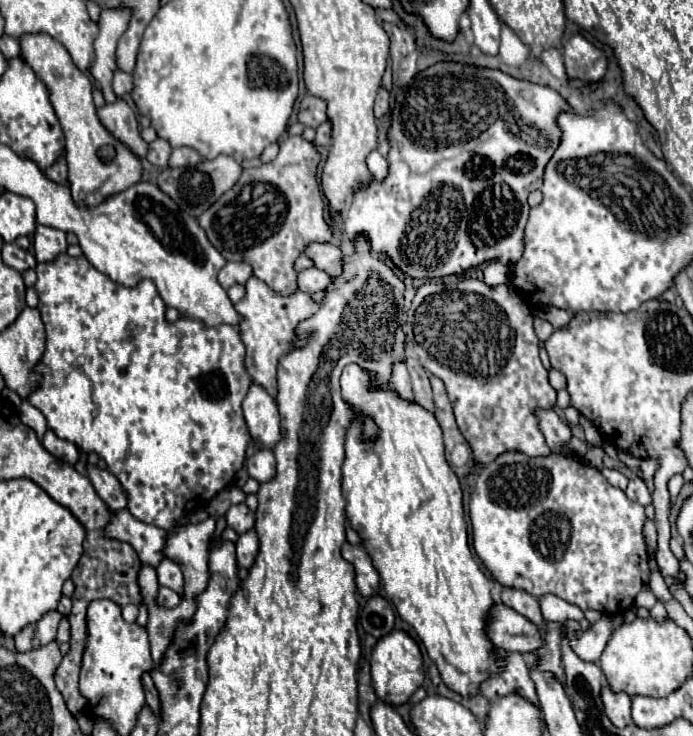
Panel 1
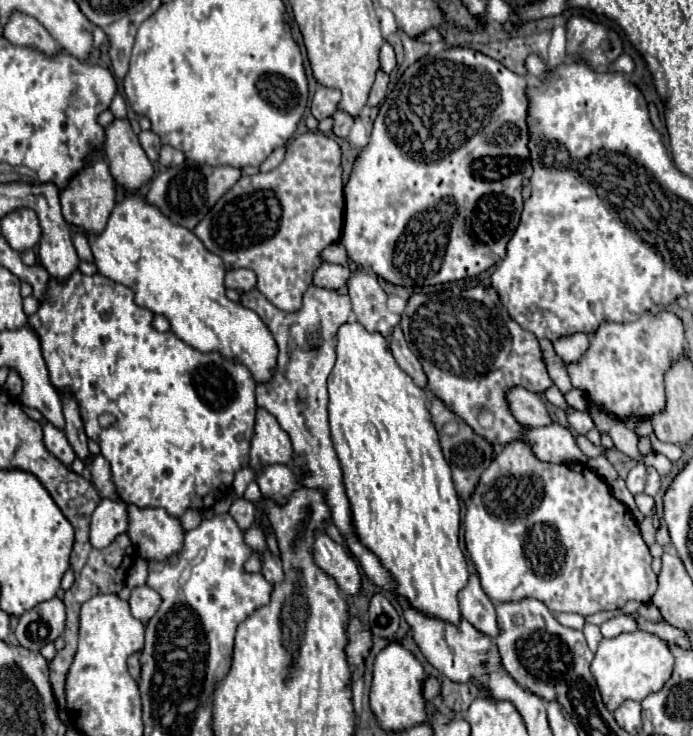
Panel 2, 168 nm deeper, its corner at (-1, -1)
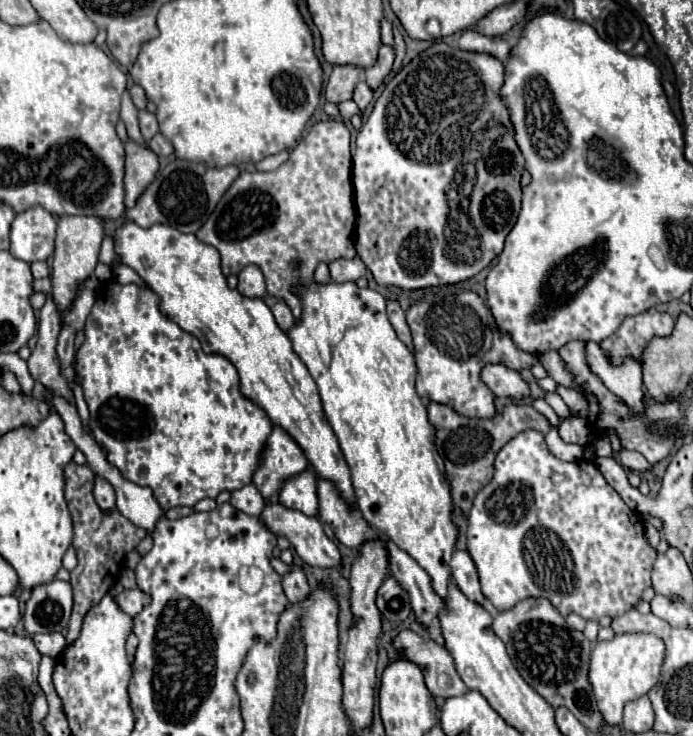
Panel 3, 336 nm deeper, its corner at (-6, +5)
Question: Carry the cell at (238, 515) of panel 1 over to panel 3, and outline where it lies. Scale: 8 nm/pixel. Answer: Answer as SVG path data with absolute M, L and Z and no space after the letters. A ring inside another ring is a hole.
M247 484L235 492L231 492L231 500L229 500L237 510L249 514L249 516L257 516L261 514L261 506L265 506L265 498L261 498L259 490L253 484Z

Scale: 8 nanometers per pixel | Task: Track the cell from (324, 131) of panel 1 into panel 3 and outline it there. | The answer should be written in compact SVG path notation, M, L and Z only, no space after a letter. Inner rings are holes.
M361 80L361 82L357 84L355 94L353 94L353 100L357 102L357 106L359 106L361 110L365 110L367 104L373 100L373 90L371 90L371 86L369 86L365 80Z

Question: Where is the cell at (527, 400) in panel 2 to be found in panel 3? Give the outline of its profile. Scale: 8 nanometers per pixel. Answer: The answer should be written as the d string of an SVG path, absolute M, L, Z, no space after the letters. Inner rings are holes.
M485 364L481 368L481 380L495 396L507 396L507 398L529 396L529 386L515 370L507 368L505 364Z

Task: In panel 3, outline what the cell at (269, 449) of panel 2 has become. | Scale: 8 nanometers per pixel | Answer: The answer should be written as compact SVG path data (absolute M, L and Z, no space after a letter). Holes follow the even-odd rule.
M279 426L273 428L267 448L263 452L263 462L253 474L253 484L265 500L273 498L295 474L307 470L307 458L297 442Z

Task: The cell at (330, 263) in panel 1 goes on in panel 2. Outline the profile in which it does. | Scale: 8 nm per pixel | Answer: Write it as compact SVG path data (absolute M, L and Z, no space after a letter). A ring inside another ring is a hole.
M352 268L346 286L358 322L368 332L378 332L384 336L390 350L390 336L400 324L400 316L386 308L386 292L364 268Z

